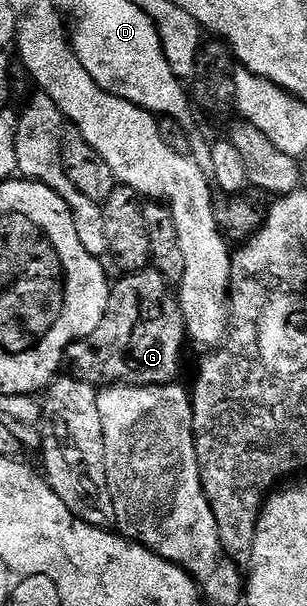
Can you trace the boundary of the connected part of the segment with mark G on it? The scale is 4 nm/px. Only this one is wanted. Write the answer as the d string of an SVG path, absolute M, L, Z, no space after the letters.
M154 269L133 271L122 278L111 288L101 325L78 348L78 378L92 385L166 387L174 384L179 375L179 350L185 344L183 314L176 292Z

